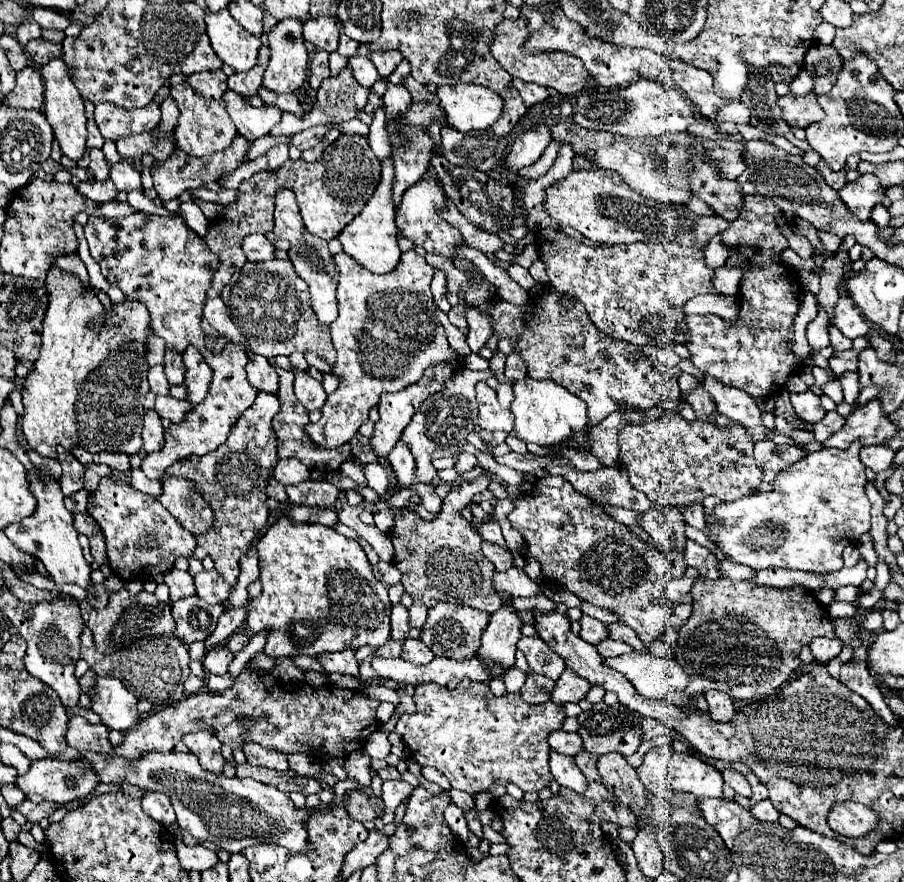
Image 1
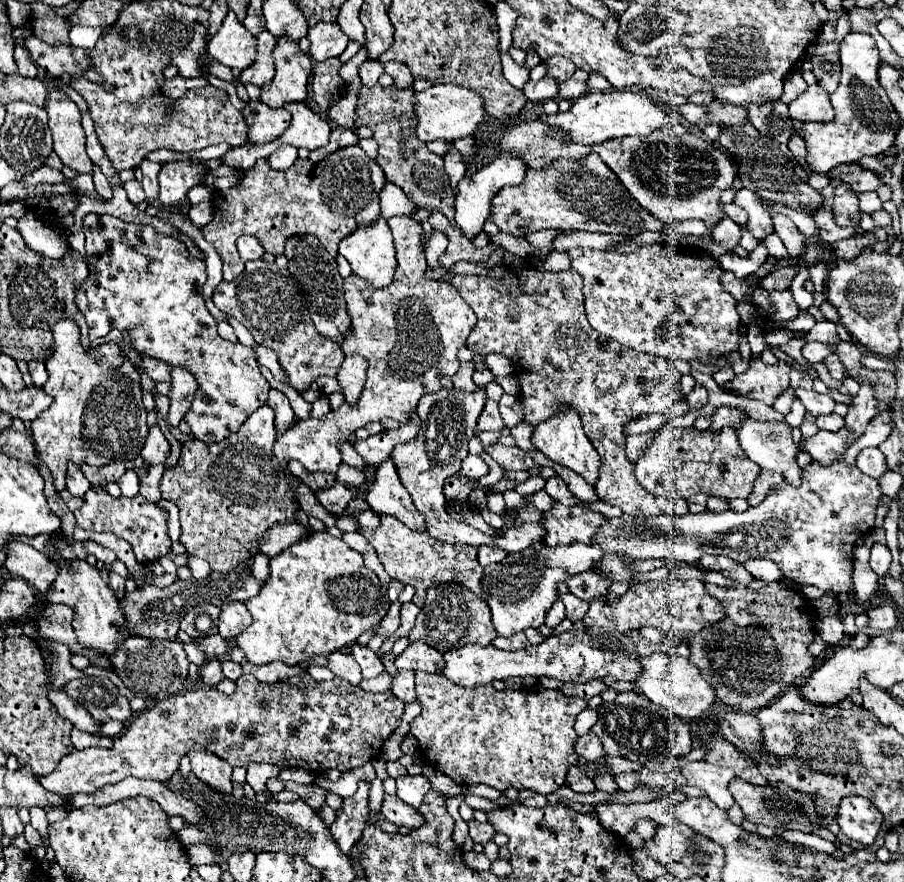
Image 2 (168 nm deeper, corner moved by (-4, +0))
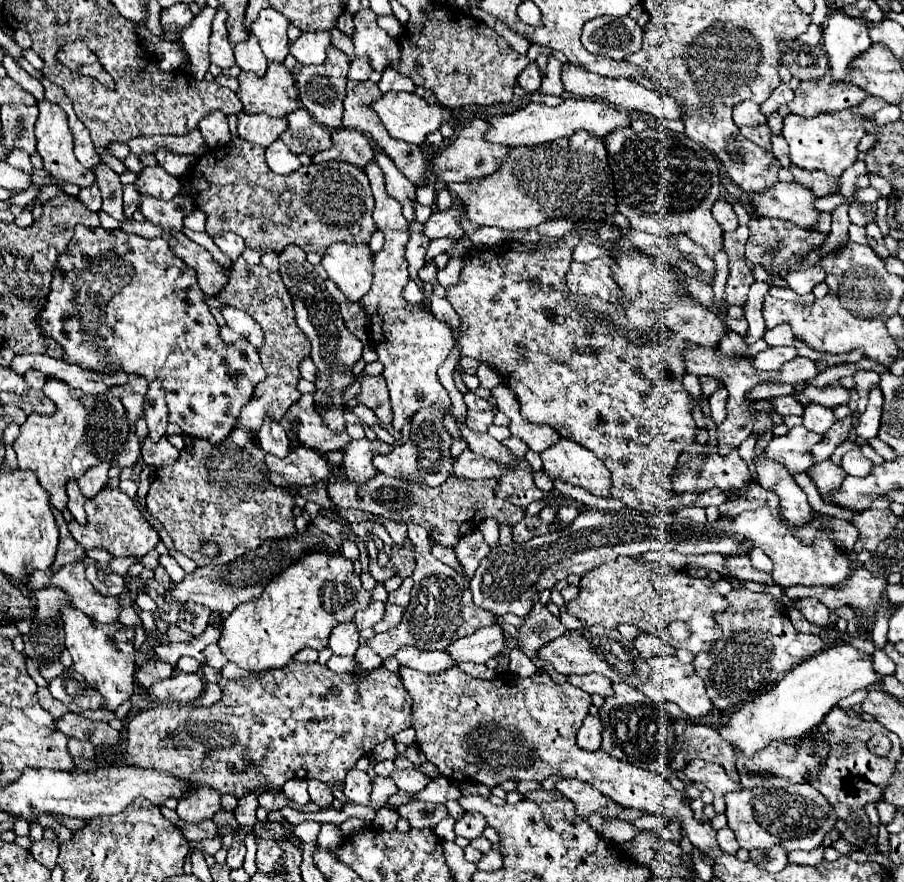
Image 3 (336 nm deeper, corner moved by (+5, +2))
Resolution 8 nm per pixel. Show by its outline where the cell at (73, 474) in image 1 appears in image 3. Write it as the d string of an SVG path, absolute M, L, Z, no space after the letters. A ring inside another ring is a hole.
M68 482L66 490L68 490L68 496L70 496L70 500L68 500L68 510L74 514L74 518L76 518L78 524L86 524L86 512L84 512L84 502L86 502L86 498L82 496L78 484L76 484L76 482Z

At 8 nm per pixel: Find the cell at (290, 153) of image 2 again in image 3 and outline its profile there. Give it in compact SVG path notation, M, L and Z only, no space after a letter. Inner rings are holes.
M276 140L270 148L266 148L266 164L274 174L284 174L284 176L302 168L298 156L292 154L282 140Z

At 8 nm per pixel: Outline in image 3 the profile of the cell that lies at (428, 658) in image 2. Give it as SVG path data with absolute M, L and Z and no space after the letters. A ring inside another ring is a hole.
M414 646L400 648L396 652L396 660L402 666L414 668L414 670L420 670L420 672L426 672L426 674L444 672L444 670L448 670L456 664L446 652L424 652L424 650L418 650Z

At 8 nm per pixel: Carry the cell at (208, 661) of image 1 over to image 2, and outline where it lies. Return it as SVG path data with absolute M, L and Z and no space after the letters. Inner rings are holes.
M209 660L203 668L201 668L201 682L203 684L209 684L209 686L215 686L217 682L221 682L225 676L223 676L223 668L221 668L221 660Z

